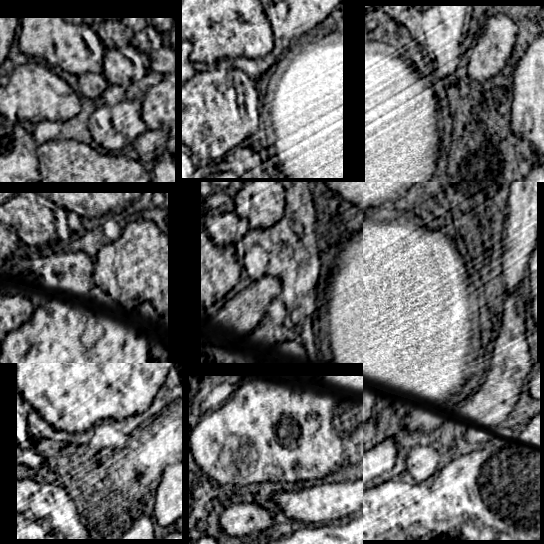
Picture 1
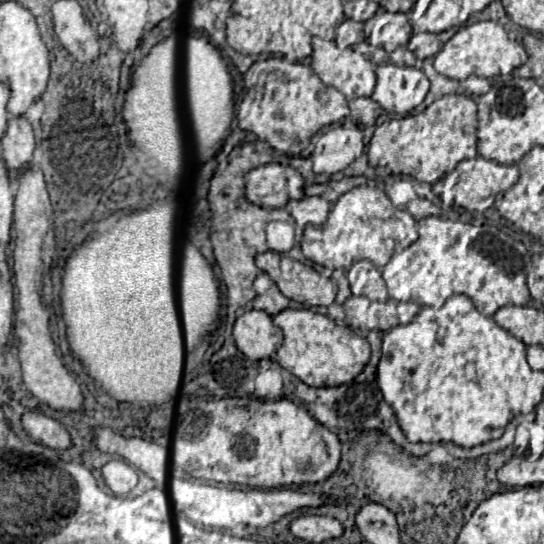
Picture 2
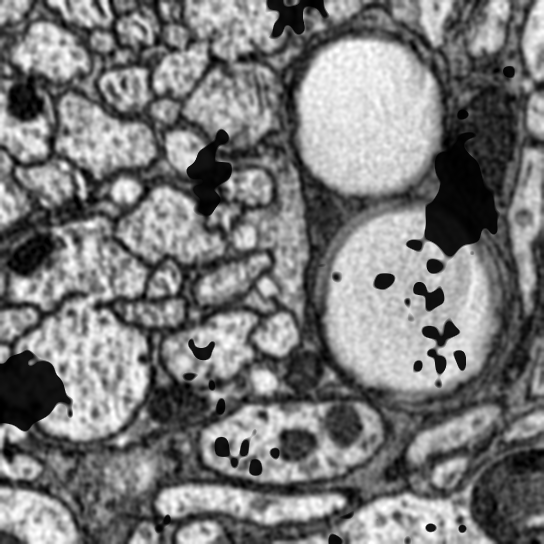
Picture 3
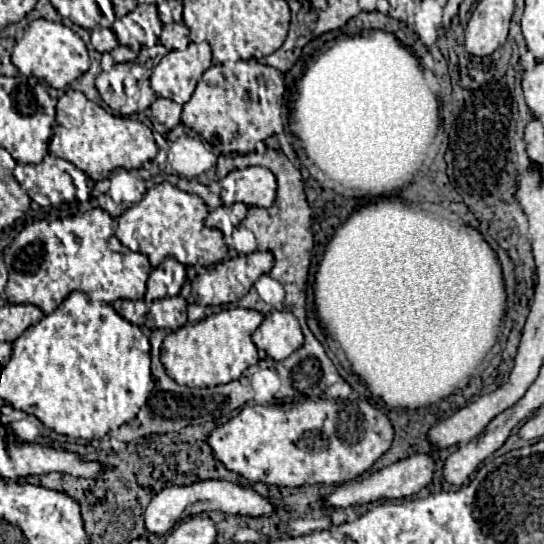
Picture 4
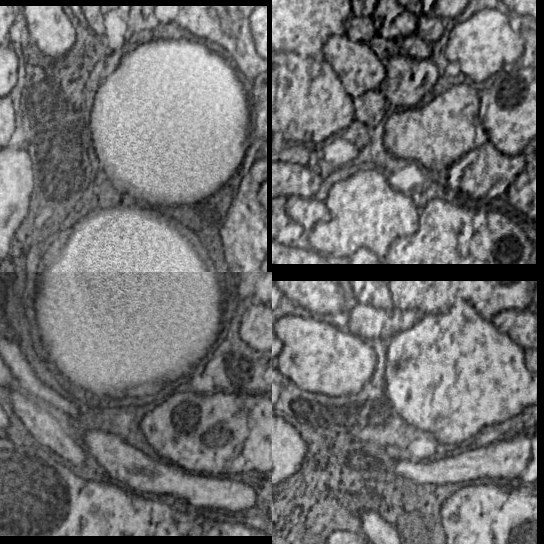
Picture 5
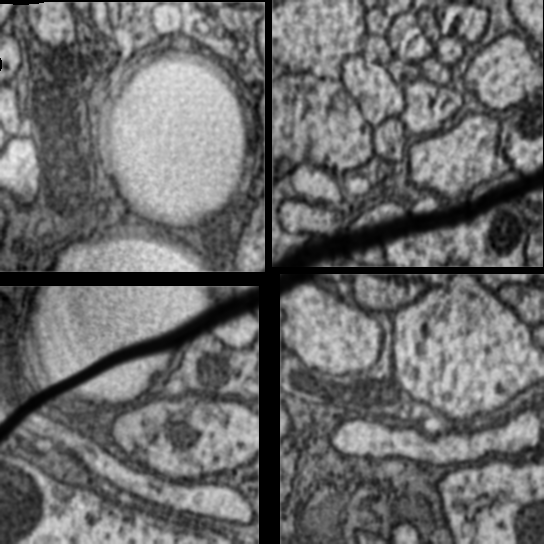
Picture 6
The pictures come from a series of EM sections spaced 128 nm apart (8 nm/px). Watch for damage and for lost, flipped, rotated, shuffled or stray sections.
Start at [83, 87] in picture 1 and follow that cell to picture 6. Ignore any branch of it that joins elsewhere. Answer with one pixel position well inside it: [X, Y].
[448, 51]

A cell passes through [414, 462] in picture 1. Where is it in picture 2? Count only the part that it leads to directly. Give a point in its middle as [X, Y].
[121, 478]

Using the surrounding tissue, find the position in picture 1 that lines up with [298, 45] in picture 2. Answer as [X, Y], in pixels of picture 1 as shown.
[202, 50]

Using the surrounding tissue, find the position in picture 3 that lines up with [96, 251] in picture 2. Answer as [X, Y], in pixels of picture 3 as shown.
[467, 251]

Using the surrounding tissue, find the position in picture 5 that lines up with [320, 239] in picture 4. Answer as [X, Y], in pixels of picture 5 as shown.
[217, 244]

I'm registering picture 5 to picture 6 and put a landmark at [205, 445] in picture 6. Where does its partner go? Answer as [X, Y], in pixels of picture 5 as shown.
[227, 440]

